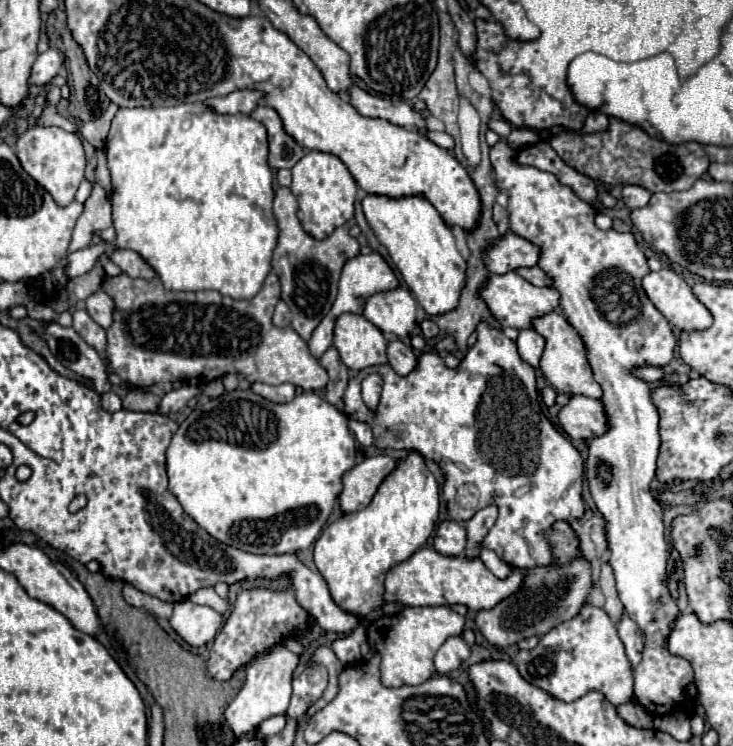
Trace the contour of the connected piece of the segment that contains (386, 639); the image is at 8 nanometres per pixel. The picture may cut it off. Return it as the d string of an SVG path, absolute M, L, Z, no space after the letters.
M406 607L402 613L392 617L380 617L368 627L368 639L374 645L374 649L382 655L380 671L382 671L382 685L386 687L402 687L402 685L420 685L432 675L436 675L434 669L434 653L440 649L440 645L450 635L462 635L464 629L464 617L458 615L450 607Z

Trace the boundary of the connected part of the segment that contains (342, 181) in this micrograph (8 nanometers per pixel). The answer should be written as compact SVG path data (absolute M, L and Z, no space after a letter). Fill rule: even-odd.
M306 151L306 157L292 169L292 193L298 199L298 219L304 231L314 239L326 239L336 227L354 217L358 185L346 165L332 153Z

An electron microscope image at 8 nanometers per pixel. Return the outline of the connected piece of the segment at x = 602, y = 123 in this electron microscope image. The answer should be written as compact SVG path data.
M592 111L587 117L584 126L578 133L580 134L592 134L596 132L604 131L609 126L608 116L599 111Z

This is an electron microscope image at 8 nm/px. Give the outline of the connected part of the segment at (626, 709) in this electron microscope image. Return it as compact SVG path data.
M628 701L616 707L618 715L632 727L642 727L642 729L650 729L652 727L652 717L646 713L646 709L642 709L642 705L638 705L636 701Z

